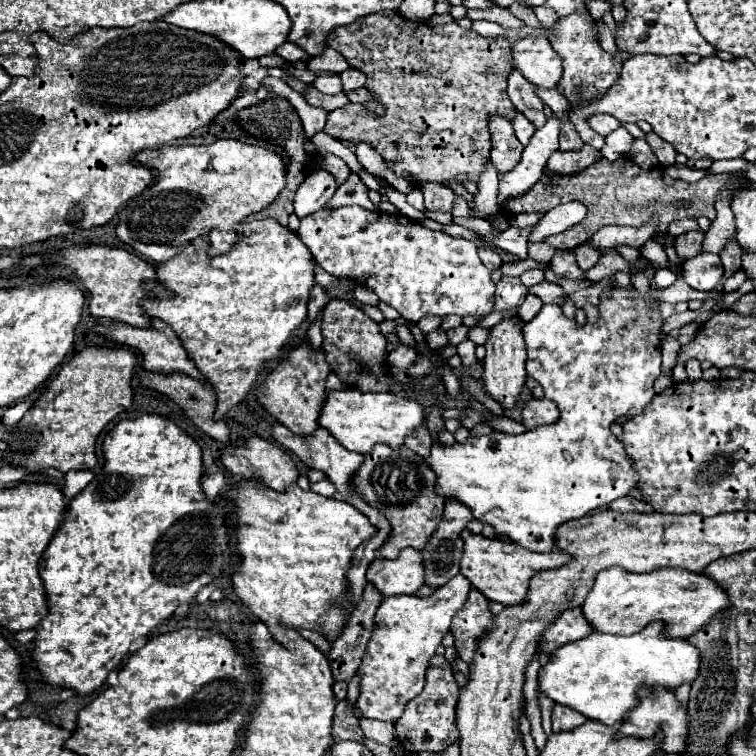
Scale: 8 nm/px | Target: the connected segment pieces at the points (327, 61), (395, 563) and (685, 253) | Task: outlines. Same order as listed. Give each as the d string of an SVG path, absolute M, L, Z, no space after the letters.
M326 48L322 56L316 56L316 58L308 60L306 68L312 70L312 72L326 70L326 72L336 72L336 74L340 74L340 72L344 72L344 70L348 68L348 62L342 58L340 52L332 50L332 48Z
M404 548L394 560L376 558L366 572L366 580L382 596L414 594L424 584L422 556L414 548Z
M698 230L698 232L686 232L686 234L682 234L682 236L676 236L674 248L676 248L678 256L684 258L684 260L688 260L688 258L700 254L700 252L702 252L702 250L700 250L702 238L704 238L704 234L702 234L700 230Z

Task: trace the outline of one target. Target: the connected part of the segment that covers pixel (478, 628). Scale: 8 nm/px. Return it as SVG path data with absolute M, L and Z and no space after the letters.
M472 588L466 604L462 606L462 610L452 620L452 626L450 626L450 632L456 638L454 648L466 664L472 662L476 644L478 644L478 636L482 630L492 626L492 618L494 616L488 610L486 596L482 596L482 592L478 592L476 588Z

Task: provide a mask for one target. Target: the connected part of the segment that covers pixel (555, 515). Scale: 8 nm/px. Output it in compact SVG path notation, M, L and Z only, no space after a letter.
M656 270L654 278L650 280L650 304L648 298L638 292L612 288L600 298L600 318L596 324L578 324L576 320L566 318L558 304L546 304L524 328L528 348L526 372L542 384L546 398L558 404L558 422L528 430L520 436L492 432L488 436L470 434L466 442L454 442L450 446L434 442L430 456L424 458L436 474L434 492L466 504L472 510L472 516L494 526L498 536L508 536L512 542L534 552L554 550L552 536L560 524L572 518L582 518L598 506L606 506L616 498L628 496L628 492L636 488L638 474L634 472L622 444L610 432L610 424L620 416L640 414L656 394L652 384L662 372L660 332L664 318L658 312L660 300L654 290L668 288L674 284L674 280L674 272Z

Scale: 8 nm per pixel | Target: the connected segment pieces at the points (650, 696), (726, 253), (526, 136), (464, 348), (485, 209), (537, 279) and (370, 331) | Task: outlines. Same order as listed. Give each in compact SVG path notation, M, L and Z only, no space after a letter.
M642 692L638 708L622 718L622 726L616 732L616 738L654 738L660 730L664 738L658 742L658 750L662 750L664 754L682 754L682 748L686 748L686 706L676 702L674 692Z
M732 236L732 238L726 242L724 250L720 252L722 266L724 266L724 280L730 278L734 272L740 270L740 256L742 256L742 248L738 246L736 238Z
M518 112L518 114L514 116L514 120L512 120L512 126L514 126L516 138L520 140L520 144L526 146L528 140L530 140L530 136L532 136L532 132L536 130L534 124L530 124L530 120L526 120L526 116L522 116L522 114Z
M464 340L462 344L458 344L456 346L456 350L458 350L458 356L462 358L462 364L464 366L474 366L476 364L476 356L474 356L474 350L476 350L476 344L474 342L470 342L470 340Z
M488 160L482 176L478 178L478 192L474 194L470 218L486 218L486 214L498 214L498 180L498 172L494 172L494 164Z
M526 270L520 274L520 280L524 286L534 286L544 282L544 270Z
M330 300L324 308L322 318L322 336L324 336L324 352L332 370L354 388L362 392L386 392L392 384L390 376L384 372L386 358L386 340L378 328L378 322L368 318L362 310L348 304L346 300Z

